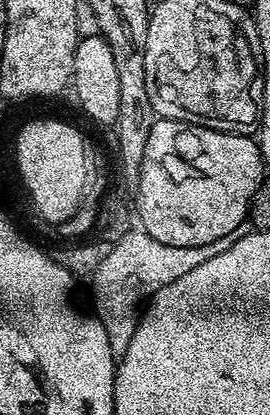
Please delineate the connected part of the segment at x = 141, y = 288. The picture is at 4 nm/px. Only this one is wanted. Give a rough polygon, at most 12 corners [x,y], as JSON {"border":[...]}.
{"border":[[143,230],[112,244],[91,276],[113,357],[126,354],[162,286],[234,246],[166,246]]}

